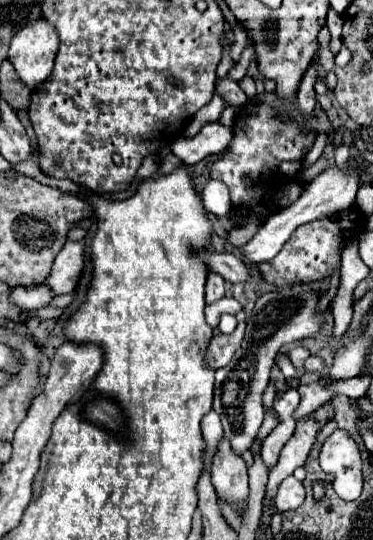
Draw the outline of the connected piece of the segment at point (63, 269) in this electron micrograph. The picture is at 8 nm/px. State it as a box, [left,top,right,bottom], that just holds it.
[46,239,84,295]

